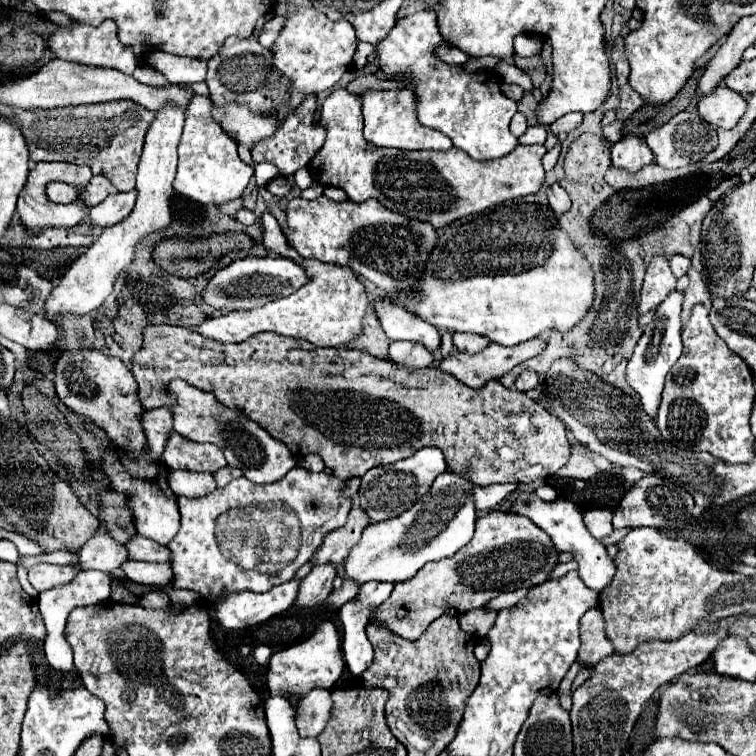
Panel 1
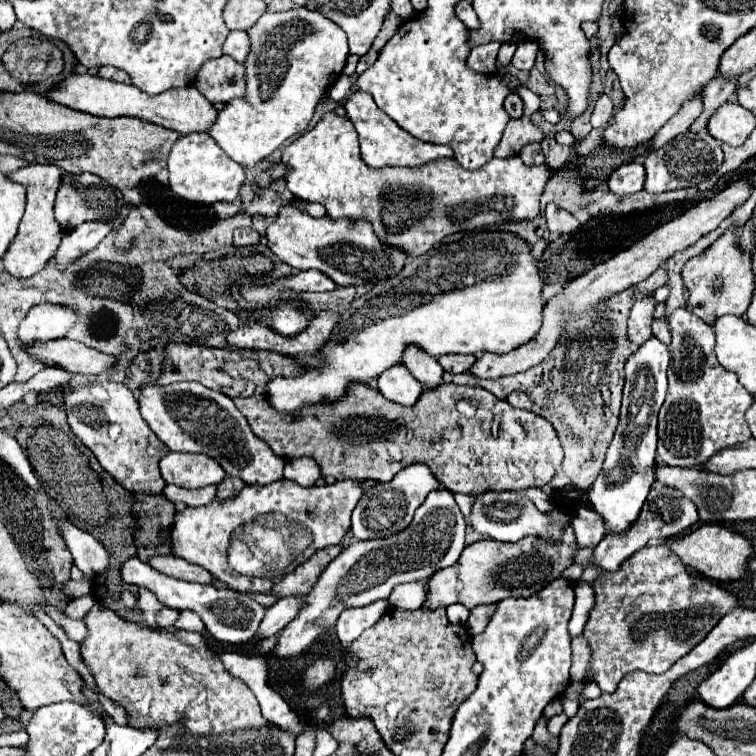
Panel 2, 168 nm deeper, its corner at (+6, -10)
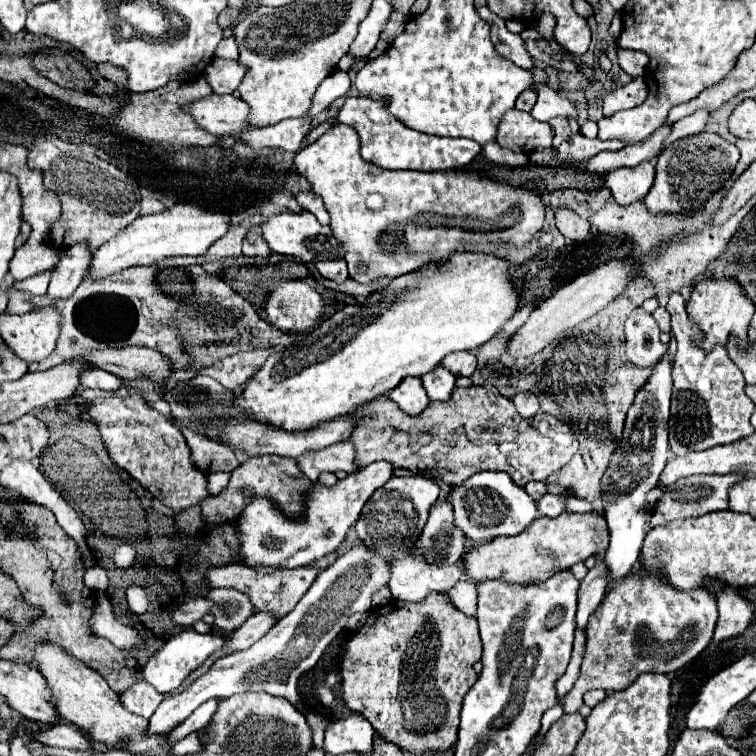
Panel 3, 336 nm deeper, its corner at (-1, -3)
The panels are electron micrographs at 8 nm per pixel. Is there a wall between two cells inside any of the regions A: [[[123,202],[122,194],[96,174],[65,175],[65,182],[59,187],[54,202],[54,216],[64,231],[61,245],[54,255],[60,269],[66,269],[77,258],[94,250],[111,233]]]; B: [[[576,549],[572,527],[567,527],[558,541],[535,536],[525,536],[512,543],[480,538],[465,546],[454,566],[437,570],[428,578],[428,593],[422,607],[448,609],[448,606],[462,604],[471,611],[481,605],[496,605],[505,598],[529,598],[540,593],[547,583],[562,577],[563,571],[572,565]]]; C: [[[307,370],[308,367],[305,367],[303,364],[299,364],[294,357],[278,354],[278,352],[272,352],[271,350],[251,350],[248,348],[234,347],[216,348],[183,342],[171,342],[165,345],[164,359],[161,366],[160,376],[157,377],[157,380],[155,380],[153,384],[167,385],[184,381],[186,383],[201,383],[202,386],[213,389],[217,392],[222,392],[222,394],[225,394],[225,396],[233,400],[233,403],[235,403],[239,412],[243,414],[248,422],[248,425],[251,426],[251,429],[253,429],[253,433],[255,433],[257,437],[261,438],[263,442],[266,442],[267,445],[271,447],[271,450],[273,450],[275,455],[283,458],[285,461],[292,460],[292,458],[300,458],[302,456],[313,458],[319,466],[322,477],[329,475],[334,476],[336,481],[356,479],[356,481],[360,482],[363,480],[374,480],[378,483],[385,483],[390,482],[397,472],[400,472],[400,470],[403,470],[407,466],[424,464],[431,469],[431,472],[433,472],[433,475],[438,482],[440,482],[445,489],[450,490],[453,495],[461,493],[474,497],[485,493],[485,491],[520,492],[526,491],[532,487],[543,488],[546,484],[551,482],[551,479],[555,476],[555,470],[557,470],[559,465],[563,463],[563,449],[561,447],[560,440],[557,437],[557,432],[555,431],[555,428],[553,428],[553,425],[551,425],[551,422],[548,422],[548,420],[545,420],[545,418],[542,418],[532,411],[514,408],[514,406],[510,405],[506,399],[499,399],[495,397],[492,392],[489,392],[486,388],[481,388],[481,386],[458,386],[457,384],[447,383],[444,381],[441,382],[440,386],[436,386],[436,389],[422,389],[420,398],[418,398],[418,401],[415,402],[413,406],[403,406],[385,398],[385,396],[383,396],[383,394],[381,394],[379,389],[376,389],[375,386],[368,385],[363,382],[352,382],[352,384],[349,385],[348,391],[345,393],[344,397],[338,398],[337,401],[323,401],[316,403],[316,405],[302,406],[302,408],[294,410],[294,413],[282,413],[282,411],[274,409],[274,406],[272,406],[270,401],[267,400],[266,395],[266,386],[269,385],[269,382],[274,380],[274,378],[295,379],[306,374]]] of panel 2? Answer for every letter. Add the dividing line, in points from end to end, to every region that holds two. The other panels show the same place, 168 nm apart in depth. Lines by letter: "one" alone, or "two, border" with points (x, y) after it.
A: two, border (115, 219), (91, 220), (64, 231)
B: one
C: one

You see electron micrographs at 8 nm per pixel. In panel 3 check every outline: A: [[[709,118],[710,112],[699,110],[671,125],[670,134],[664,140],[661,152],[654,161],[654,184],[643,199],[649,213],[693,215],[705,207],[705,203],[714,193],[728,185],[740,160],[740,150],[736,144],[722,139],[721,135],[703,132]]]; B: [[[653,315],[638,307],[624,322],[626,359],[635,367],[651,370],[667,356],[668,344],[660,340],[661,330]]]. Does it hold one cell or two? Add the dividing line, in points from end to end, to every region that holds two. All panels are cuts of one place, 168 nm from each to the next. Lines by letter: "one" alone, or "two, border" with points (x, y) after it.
A: two, border (702, 132), (677, 138), (661, 150)
B: one

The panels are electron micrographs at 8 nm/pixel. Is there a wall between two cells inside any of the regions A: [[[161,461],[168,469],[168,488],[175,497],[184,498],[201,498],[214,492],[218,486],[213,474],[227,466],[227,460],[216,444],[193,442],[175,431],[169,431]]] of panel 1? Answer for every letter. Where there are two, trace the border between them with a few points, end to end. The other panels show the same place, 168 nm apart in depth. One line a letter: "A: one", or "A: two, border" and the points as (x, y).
A: two, border (168, 471), (187, 469), (189, 471), (212, 474)

